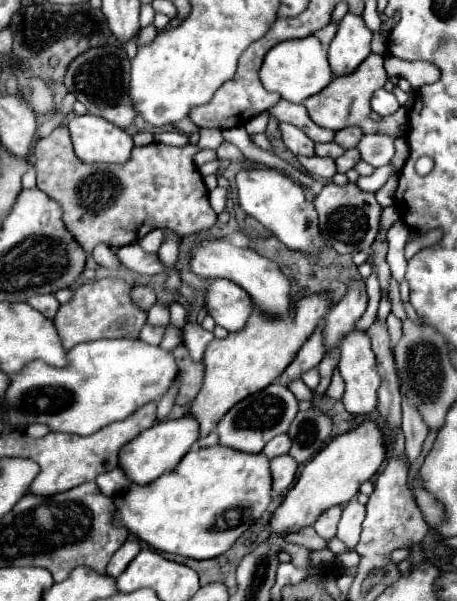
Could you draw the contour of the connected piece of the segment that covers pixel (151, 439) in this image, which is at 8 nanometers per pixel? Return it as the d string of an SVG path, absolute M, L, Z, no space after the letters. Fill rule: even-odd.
M182 417L182 419L172 419L172 421L160 421L146 429L142 435L134 437L128 445L120 449L120 461L118 467L126 473L130 483L136 485L146 485L158 475L174 469L178 461L188 453L188 449L196 443L198 439L198 423L192 421L192 417Z

